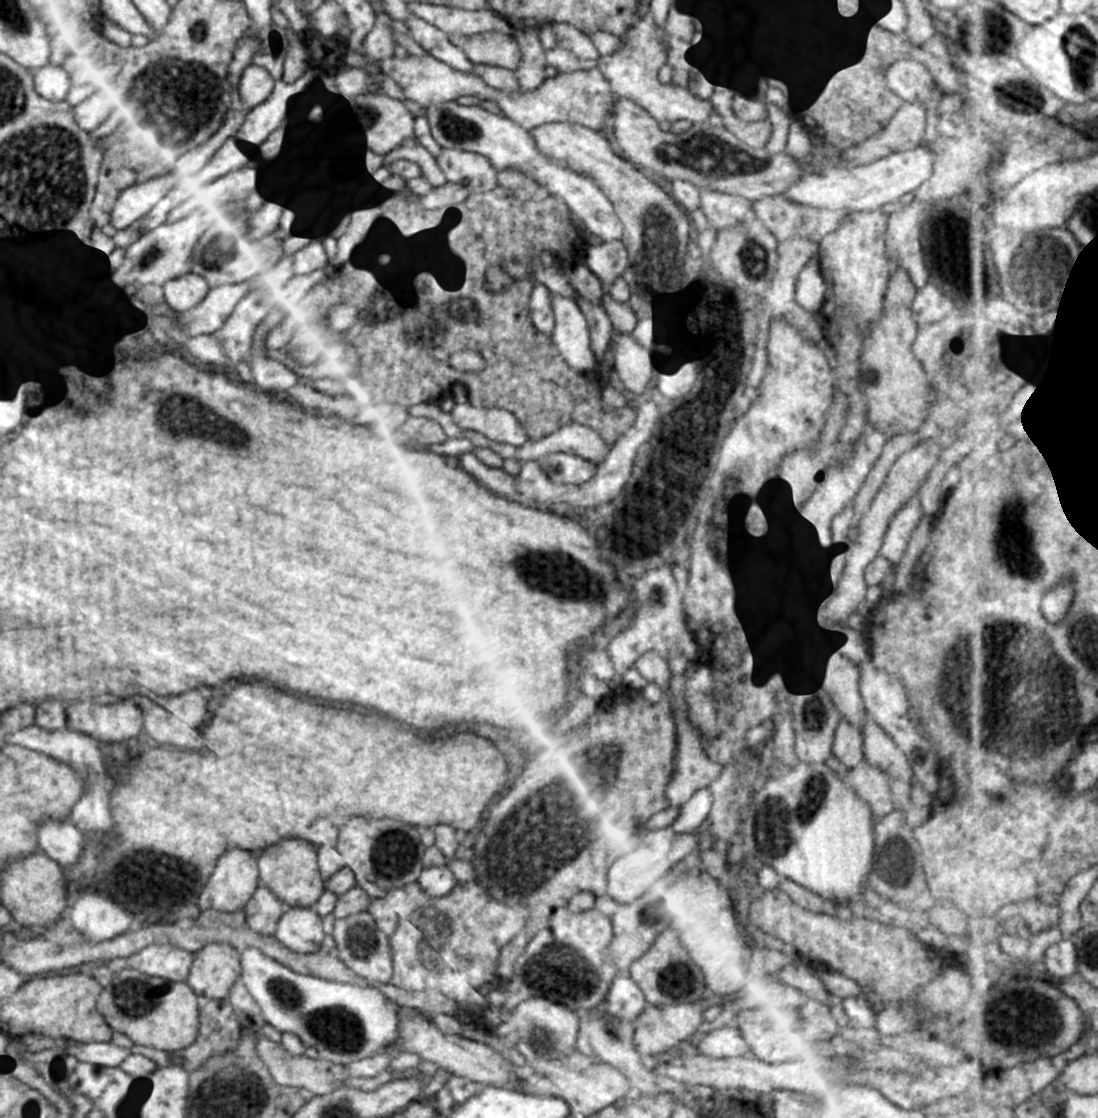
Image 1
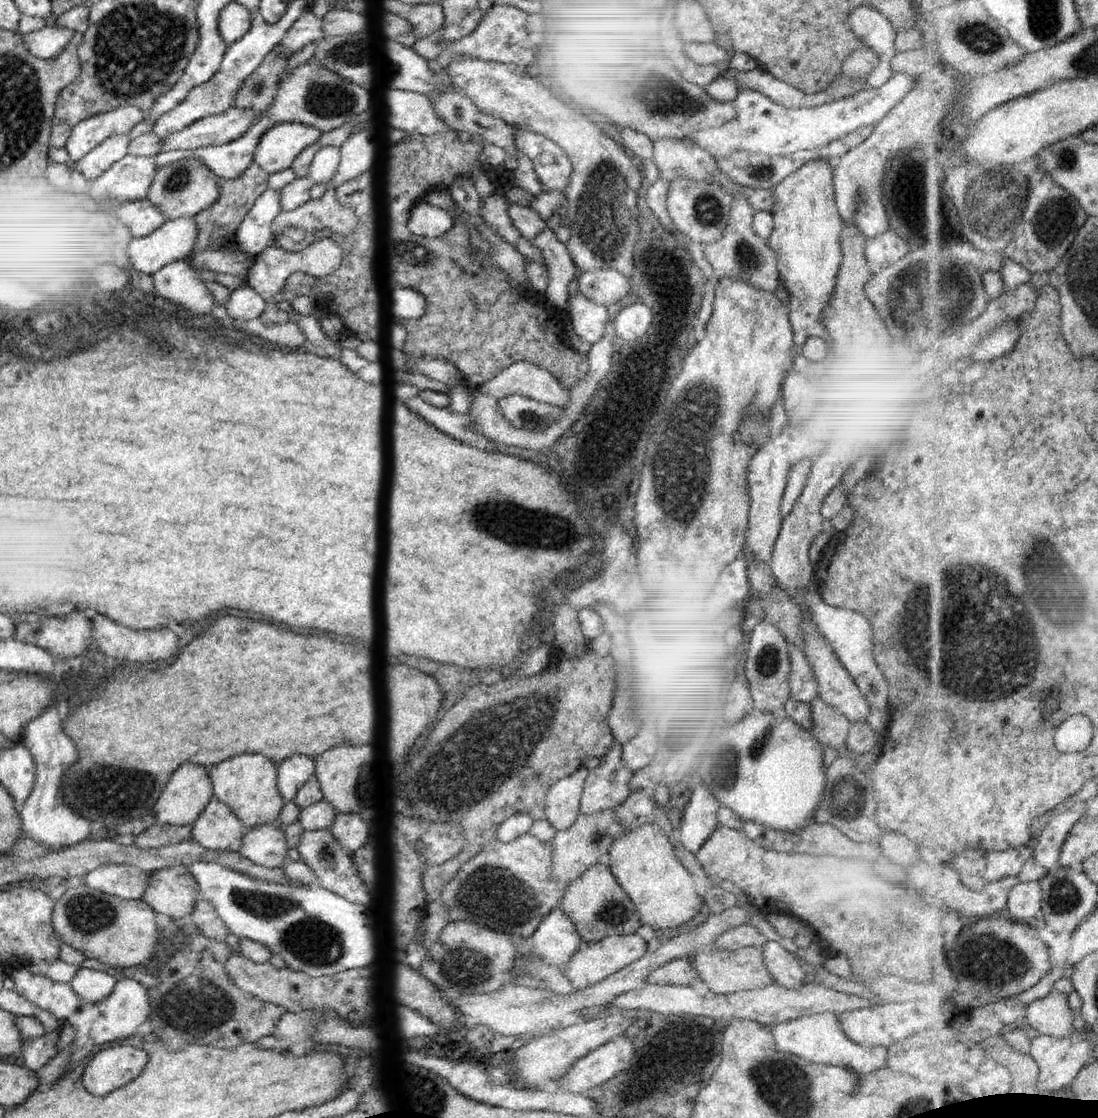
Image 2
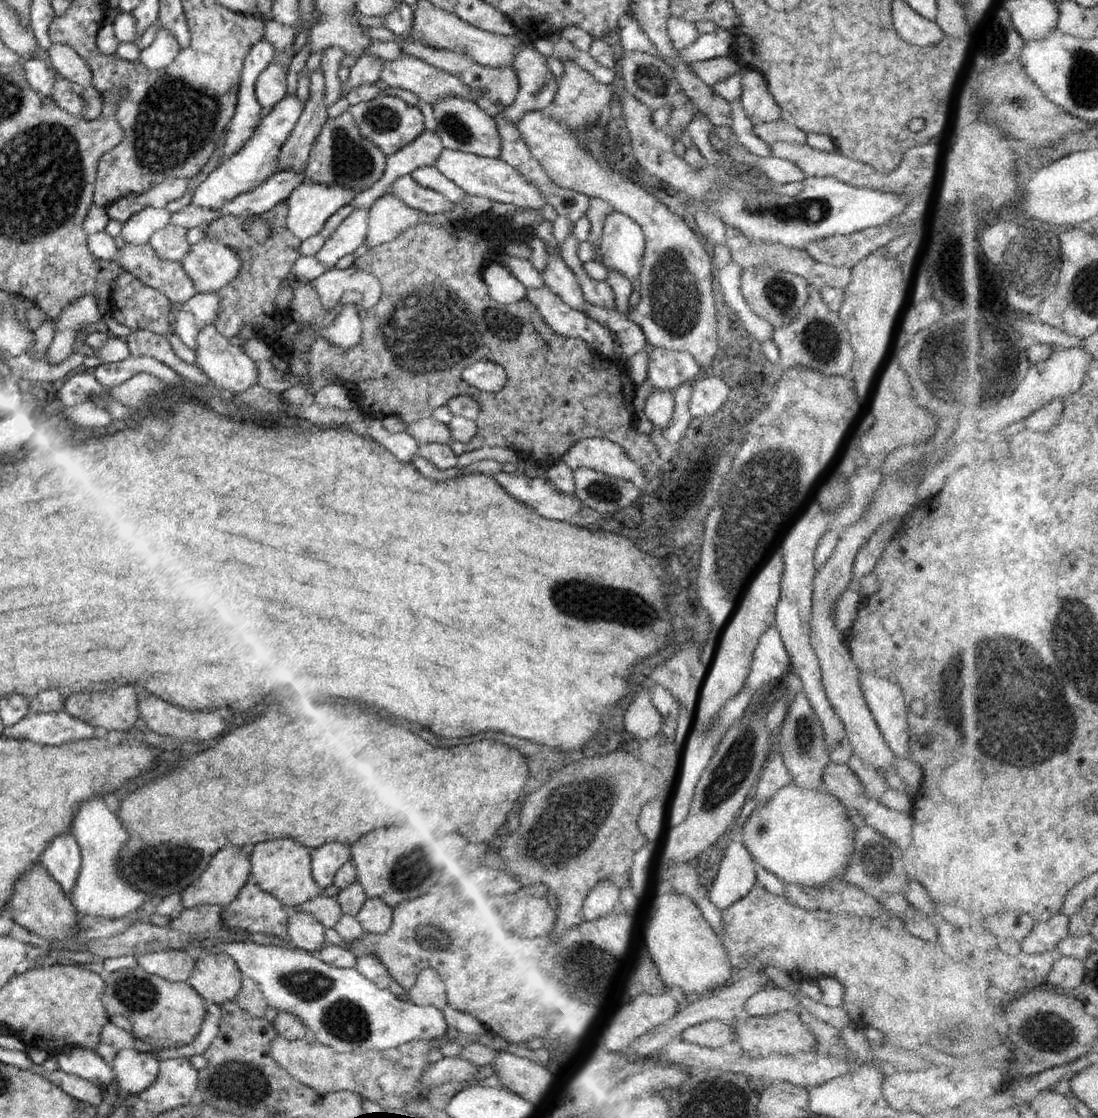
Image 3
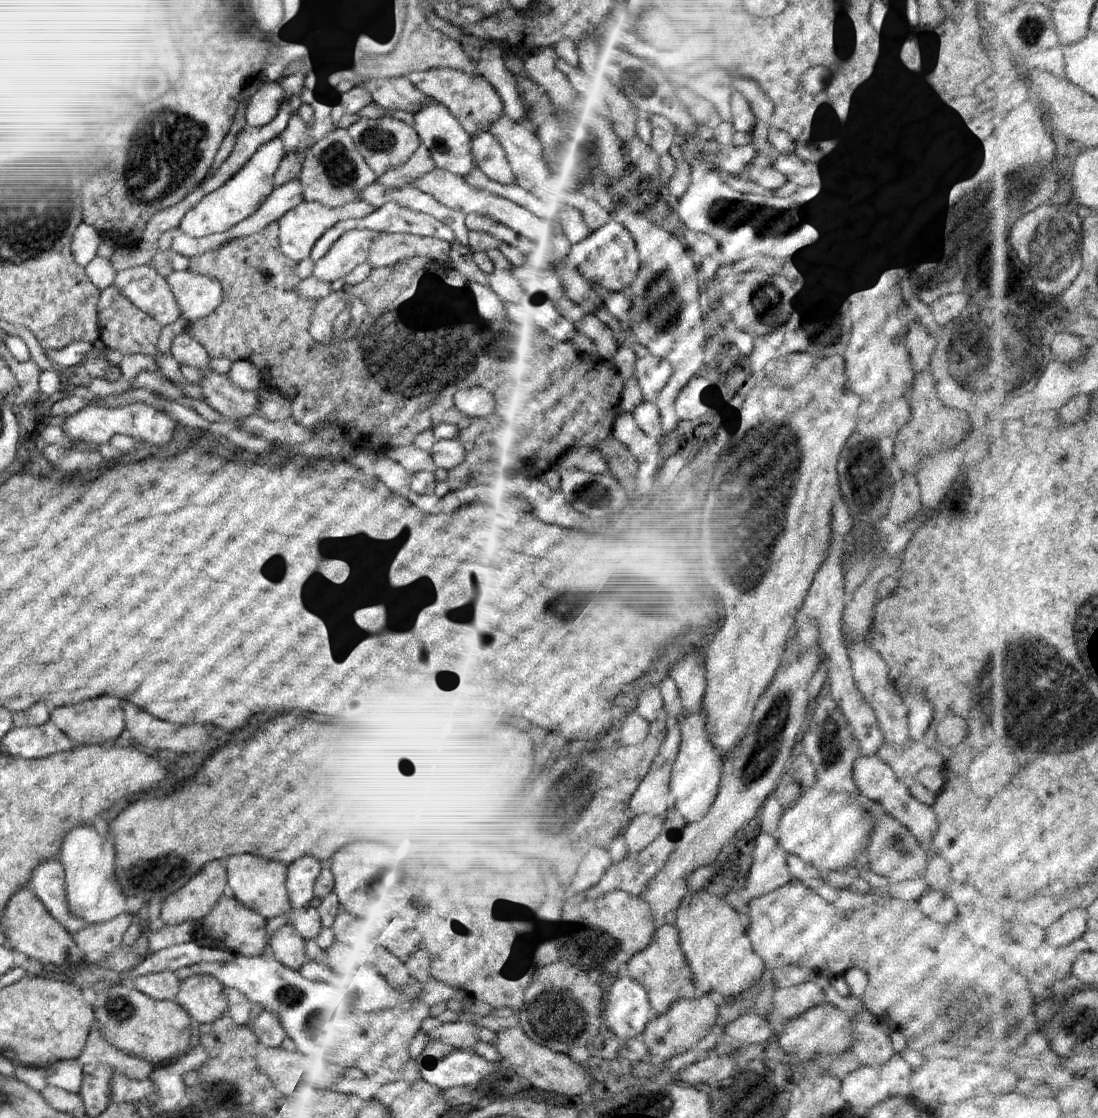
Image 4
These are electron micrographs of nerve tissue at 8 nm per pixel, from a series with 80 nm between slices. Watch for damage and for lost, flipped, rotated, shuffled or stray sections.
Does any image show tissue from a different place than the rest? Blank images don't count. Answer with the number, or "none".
none

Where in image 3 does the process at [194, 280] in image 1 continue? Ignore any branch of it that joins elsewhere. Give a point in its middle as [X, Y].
[142, 261]

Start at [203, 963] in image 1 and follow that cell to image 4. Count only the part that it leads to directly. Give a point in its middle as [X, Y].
[203, 997]

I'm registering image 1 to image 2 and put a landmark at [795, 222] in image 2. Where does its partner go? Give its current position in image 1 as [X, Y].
[841, 283]

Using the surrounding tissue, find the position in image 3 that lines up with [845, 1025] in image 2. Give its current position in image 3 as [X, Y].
[882, 1090]

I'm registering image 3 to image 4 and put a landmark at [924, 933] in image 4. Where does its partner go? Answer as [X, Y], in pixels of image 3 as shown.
[898, 943]

